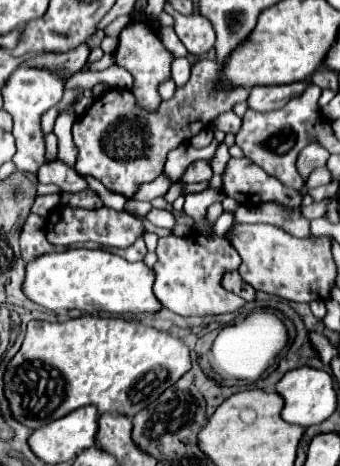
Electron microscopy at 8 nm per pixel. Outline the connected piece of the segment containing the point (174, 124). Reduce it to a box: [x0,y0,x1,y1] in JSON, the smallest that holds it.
[72,57,250,197]

